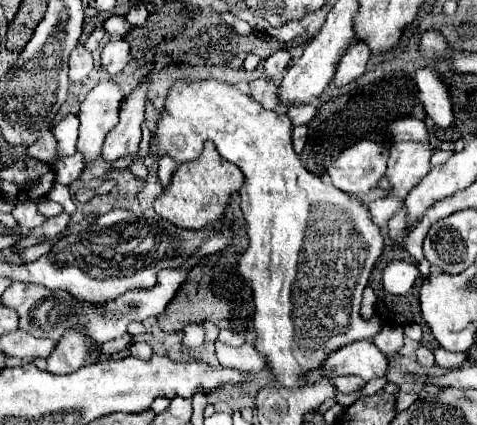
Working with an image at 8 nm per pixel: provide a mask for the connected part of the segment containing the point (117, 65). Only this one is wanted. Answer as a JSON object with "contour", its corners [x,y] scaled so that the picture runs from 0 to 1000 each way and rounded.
{"contour":[[[249,89],[249,122],[216,118],[212,136],[216,136],[216,160],[233,179],[241,179],[241,174],[249,174],[270,151],[270,104],[258,89]]]}

